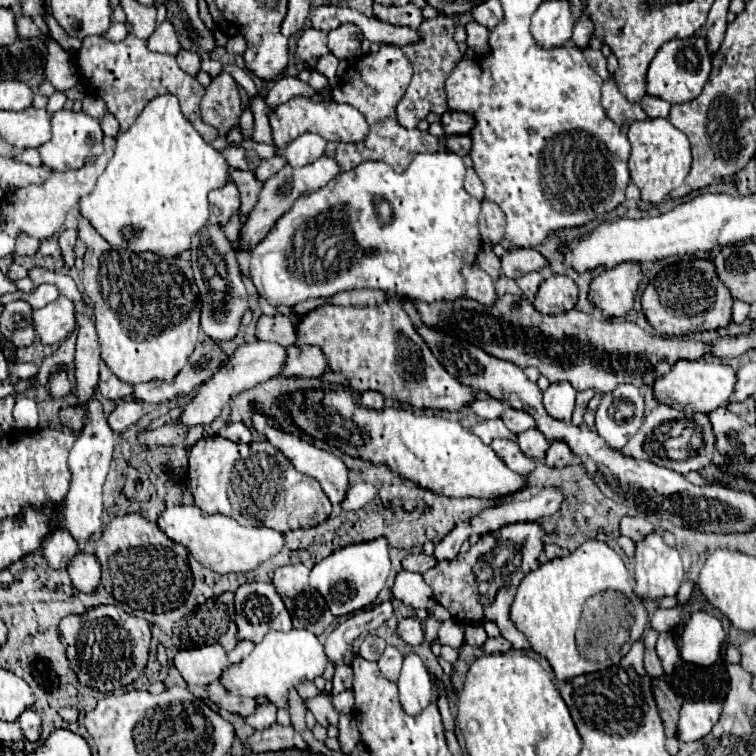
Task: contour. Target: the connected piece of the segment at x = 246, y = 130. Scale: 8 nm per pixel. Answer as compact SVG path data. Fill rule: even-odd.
M245 110L245 112L243 112L239 128L241 128L243 138L245 138L245 140L251 140L251 134L253 134L253 114L251 114L251 110Z

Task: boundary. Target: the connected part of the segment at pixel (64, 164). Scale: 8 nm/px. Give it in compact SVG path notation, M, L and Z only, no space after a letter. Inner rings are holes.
M59 110L51 116L51 126L53 126L53 138L39 146L41 160L47 168L51 170L77 170L85 166L85 160L91 156L99 156L103 152L103 132L99 126L99 120L93 116L87 116L83 112L73 112L73 110Z

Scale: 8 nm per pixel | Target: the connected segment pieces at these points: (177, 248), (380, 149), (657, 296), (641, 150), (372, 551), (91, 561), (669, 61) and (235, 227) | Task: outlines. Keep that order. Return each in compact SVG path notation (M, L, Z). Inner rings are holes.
M163 94L163 96L153 98L153 100L145 106L145 110L139 114L139 118L135 120L135 124L133 124L127 132L123 132L123 134L117 136L117 146L115 146L115 154L113 154L111 162L107 164L105 172L99 176L95 190L93 190L89 196L81 198L79 210L81 210L81 214L91 222L91 226L93 226L109 244L113 244L113 246L129 248L129 250L133 250L133 252L153 252L153 254L159 254L159 256L179 256L183 250L189 250L193 234L197 234L197 232L209 222L209 200L207 200L207 194L209 194L211 190L215 190L215 188L223 188L227 182L229 182L229 166L227 166L225 158L221 156L221 152L215 150L211 144L207 144L207 142L199 136L199 132L193 128L193 124L189 124L189 120L185 120L185 116L181 114L177 96L173 96L173 94Z
M381 44L377 52L371 52L359 60L353 60L347 66L345 74L339 80L339 86L331 88L329 98L333 102L345 102L359 108L365 114L371 130L361 144L327 144L325 156L335 158L341 172L351 170L365 160L381 160L393 166L395 172L403 172L417 154L439 150L439 138L431 136L429 132L407 130L397 122L395 106L403 98L411 82L411 76L413 76L413 70L407 56L403 54L401 48L391 44Z
M695 258L663 268L645 288L641 304L655 332L663 336L685 336L691 332L717 330L729 326L733 296L715 274L713 262Z
M643 120L633 122L629 126L629 142L631 142L631 158L629 172L633 184L641 190L641 200L647 204L659 204L663 198L673 192L673 188L681 186L691 168L691 148L687 136L677 130L669 120Z
M381 536L375 540L349 544L345 548L333 550L325 560L321 560L313 566L313 570L309 574L309 584L323 594L329 610L335 616L343 616L343 614L351 614L359 608L373 604L377 594L385 588L389 570L391 570L389 544Z
M79 552L67 566L69 570L69 576L73 580L73 586L79 590L79 592L93 592L99 584L99 578L101 578L101 566L99 566L99 560L97 556L93 554L83 554Z
M683 38L683 40L671 40L663 44L655 58L649 64L647 78L645 78L645 92L649 96L657 96L661 100L667 100L669 104L683 104L701 94L701 88L705 86L711 72L711 56L707 52L705 38Z
M235 214L225 226L223 226L223 232L225 232L225 238L229 242L235 242L237 236L239 236L239 214Z

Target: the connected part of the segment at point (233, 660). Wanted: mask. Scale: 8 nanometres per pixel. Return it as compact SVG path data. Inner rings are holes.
M241 640L231 652L229 652L229 664L237 664L241 662L245 656L251 654L251 650L254 649L255 644L249 642L249 640Z

